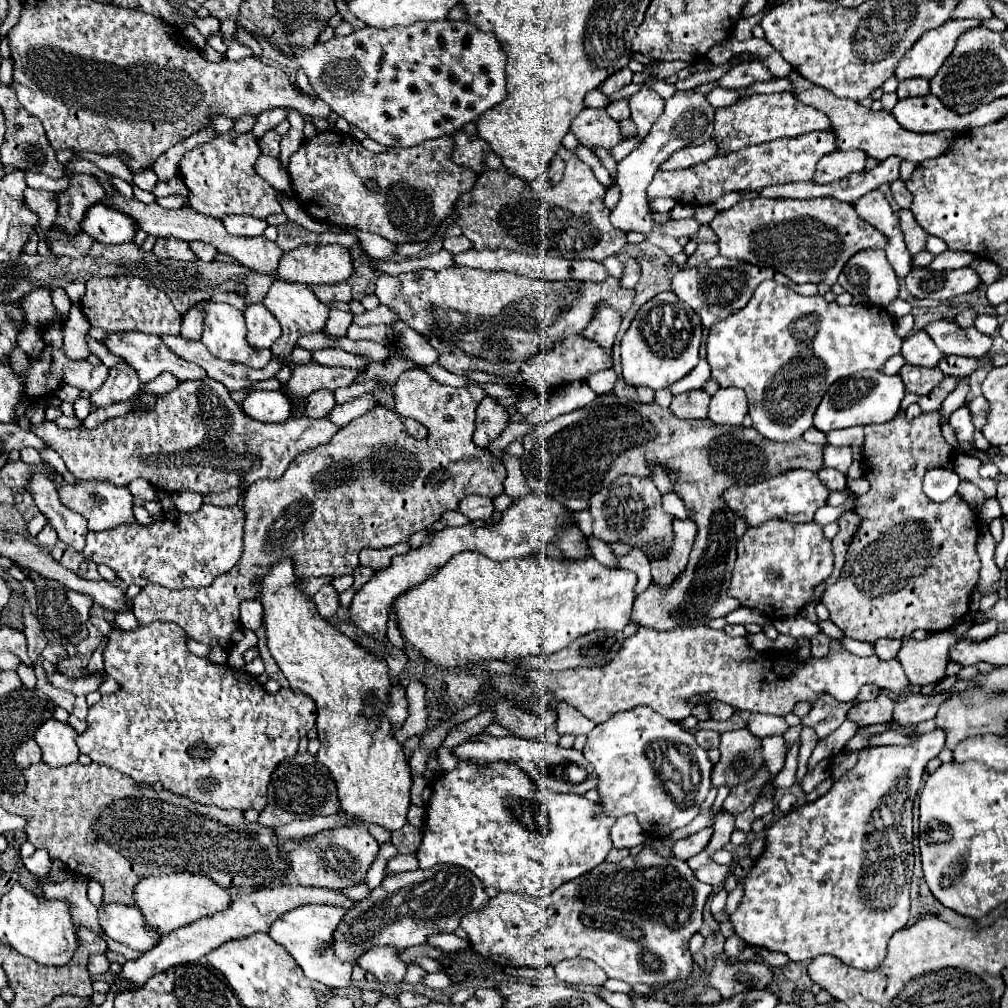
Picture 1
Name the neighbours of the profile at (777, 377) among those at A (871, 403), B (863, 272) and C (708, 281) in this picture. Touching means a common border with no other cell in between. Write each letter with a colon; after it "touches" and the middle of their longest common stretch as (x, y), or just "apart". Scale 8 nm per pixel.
A: touches (833, 383)
B: touches (876, 305)
C: touches (754, 291)

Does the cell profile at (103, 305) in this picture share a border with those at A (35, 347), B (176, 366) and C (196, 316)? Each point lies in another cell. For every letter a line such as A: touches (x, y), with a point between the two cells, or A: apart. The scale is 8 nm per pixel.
A: apart
B: touches (134, 330)
C: touches (181, 324)

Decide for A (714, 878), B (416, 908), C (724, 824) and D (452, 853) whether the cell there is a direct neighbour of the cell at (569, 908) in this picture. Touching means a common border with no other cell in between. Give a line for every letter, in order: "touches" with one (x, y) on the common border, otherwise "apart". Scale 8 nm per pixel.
A: touches (700, 880)
B: touches (473, 911)
C: touches (689, 866)
D: touches (556, 888)

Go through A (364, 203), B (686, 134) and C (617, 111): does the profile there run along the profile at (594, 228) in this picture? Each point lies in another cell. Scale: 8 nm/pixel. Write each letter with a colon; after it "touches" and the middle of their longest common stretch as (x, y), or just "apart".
A: touches (464, 192)
B: touches (614, 226)
C: apart

